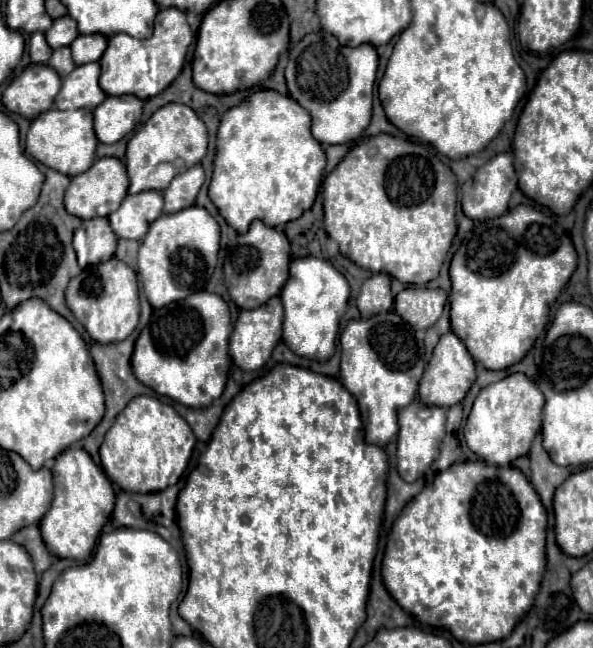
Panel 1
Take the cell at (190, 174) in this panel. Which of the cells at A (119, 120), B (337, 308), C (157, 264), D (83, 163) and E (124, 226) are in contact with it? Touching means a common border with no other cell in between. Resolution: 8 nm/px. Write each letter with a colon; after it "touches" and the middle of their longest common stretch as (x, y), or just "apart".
A: apart
B: apart
C: touches (180, 210)
D: apart
E: touches (163, 201)

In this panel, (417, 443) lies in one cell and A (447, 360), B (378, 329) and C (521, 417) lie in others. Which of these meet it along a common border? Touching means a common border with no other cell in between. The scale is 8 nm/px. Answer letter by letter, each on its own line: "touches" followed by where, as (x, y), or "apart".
A: touches (430, 405)
B: touches (398, 418)
C: apart

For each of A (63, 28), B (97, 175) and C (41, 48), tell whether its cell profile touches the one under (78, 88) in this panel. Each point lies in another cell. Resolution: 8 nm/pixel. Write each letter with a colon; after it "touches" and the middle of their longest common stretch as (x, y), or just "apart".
A: apart
B: apart
C: apart

